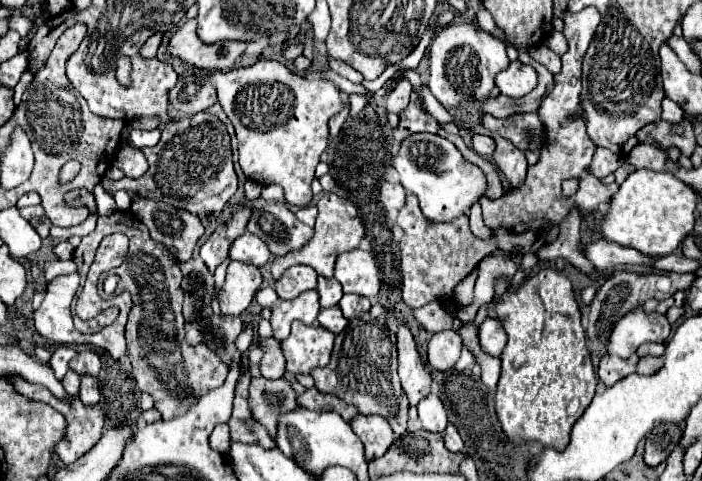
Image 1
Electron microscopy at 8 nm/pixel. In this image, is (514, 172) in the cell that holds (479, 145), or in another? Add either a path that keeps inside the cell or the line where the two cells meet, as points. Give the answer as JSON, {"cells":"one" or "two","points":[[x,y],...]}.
{"cells":"two","points":[[475,135],[488,135],[495,140],[495,150],[493,151],[491,159]]}

